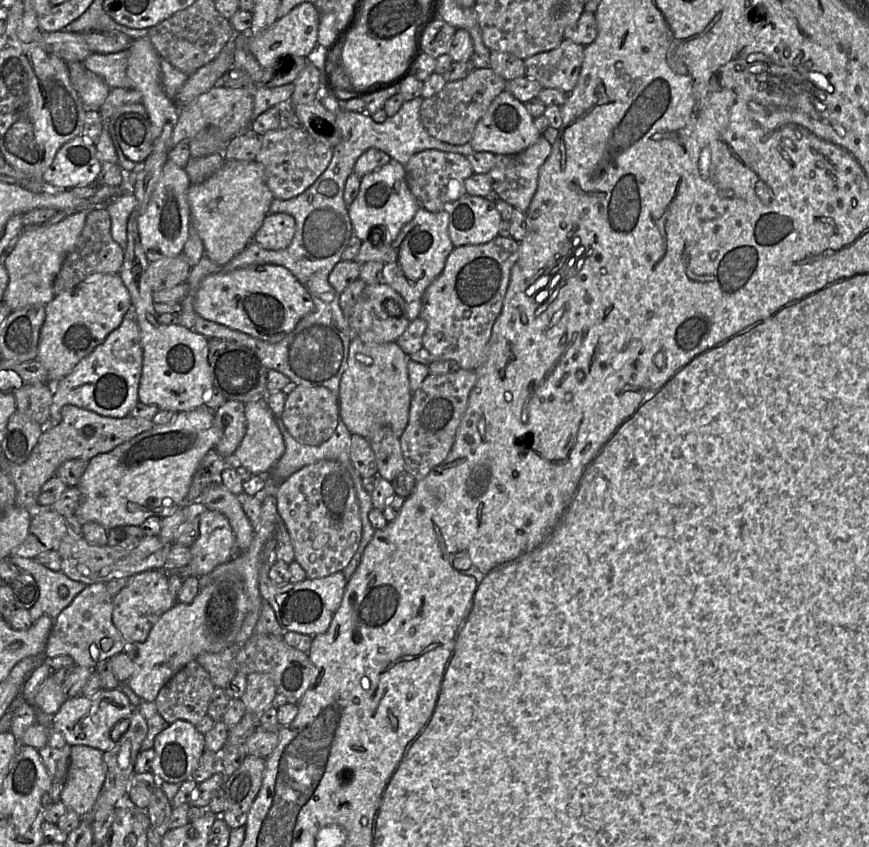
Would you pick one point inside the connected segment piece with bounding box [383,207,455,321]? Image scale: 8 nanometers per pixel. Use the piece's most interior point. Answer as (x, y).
(423, 245)

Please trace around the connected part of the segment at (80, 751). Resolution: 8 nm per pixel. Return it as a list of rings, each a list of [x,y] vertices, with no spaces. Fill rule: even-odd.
[[[71,746],[61,801],[80,817],[90,815],[106,778],[104,752],[89,746]]]

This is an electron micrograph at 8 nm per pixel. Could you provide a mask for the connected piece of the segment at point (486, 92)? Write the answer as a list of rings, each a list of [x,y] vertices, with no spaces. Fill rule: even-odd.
[[[491,68],[474,69],[461,80],[447,82],[444,88],[420,106],[420,119],[428,134],[452,145],[470,142],[475,127],[486,113],[492,101],[505,89],[506,80]]]

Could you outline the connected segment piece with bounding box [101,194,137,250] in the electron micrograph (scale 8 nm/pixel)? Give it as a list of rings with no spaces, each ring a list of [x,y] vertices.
[[[134,194],[114,195],[101,206],[107,209],[110,216],[111,236],[123,250],[127,245],[127,221],[136,203]]]

